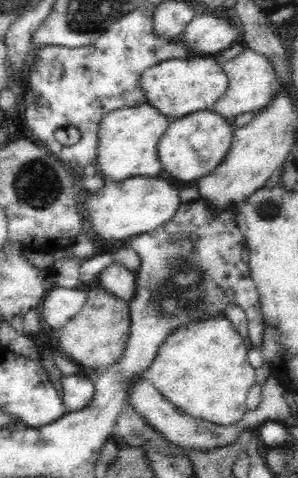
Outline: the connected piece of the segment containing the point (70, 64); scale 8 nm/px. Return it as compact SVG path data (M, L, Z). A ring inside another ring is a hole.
M144 2L113 22L94 44L78 48L40 47L31 60L34 63L28 78L31 96L22 100L24 122L20 123L32 131L34 138L42 142L52 156L71 164L70 172L75 178L83 176L86 166L96 165L101 119L111 111L146 103L139 84L142 74L160 62L191 56L182 41L156 37L152 25L154 10L154 4ZM60 126L77 132L72 144L64 146L54 140L54 130Z

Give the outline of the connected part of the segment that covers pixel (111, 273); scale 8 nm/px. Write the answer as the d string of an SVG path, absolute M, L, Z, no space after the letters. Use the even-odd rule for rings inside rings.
M112 263L101 271L96 284L116 298L129 302L135 293L135 272L120 263Z

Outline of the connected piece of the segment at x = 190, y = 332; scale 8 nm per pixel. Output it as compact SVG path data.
M225 313L190 322L162 342L146 376L183 413L222 426L236 424L248 410L246 394L256 383L255 369L247 361L248 349L243 339Z

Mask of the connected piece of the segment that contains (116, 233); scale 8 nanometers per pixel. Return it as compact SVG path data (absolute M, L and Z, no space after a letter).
M136 176L123 182L106 181L101 190L91 192L85 205L96 236L104 240L124 240L130 236L150 232L168 222L182 203L179 192L180 190L172 184L171 180L166 178L162 180L159 177Z

